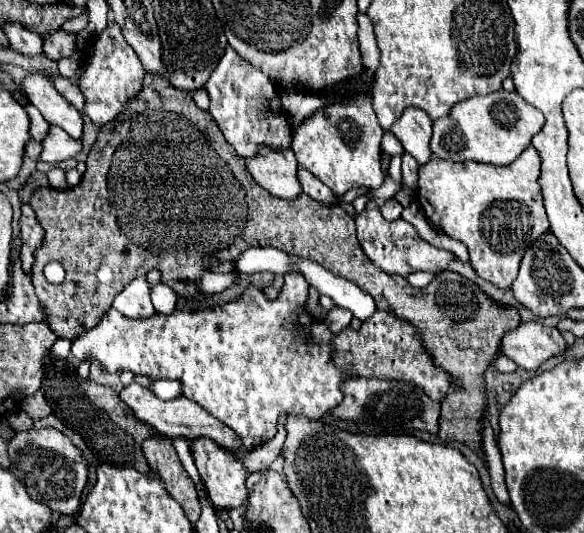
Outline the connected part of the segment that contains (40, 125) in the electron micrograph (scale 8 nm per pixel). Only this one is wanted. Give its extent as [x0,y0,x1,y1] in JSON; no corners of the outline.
[25,101,49,139]

